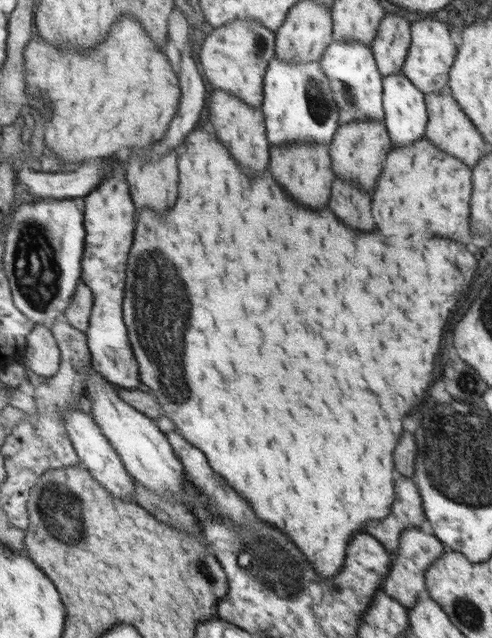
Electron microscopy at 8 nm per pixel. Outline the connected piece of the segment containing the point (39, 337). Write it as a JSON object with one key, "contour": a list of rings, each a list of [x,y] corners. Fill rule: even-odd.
{"contour":[[[37,325],[29,336],[29,349],[24,362],[39,376],[52,378],[62,366],[63,353],[53,333],[46,325]]]}

